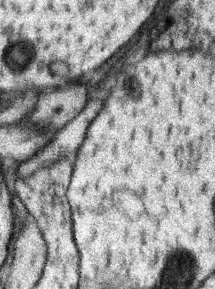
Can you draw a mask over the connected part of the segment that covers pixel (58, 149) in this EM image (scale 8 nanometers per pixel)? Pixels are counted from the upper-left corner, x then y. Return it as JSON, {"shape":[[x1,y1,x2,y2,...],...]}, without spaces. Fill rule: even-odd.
{"shape":[[87,101,84,109,71,121,63,125,55,136,37,151,35,155,22,161,17,168,18,177,29,177,38,169,49,167,60,158,68,158,75,162,79,147,85,140,85,135,91,121,99,114,104,106,104,101]]}

